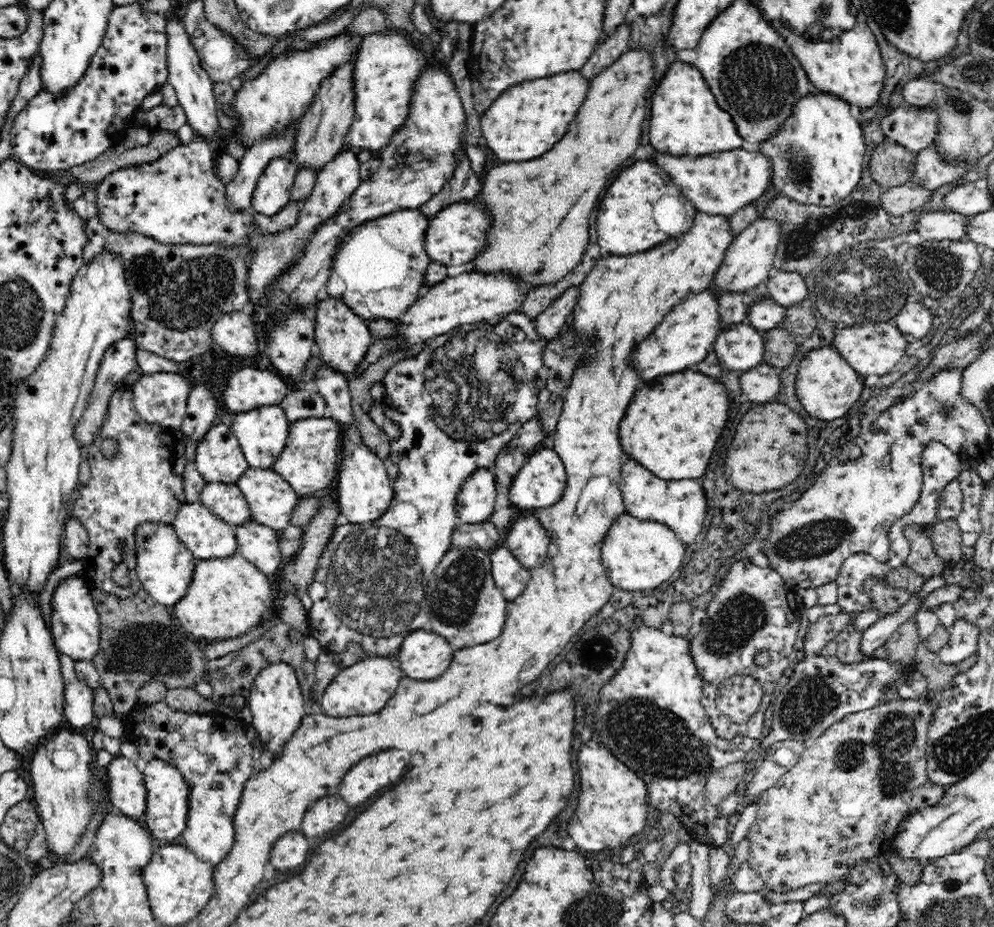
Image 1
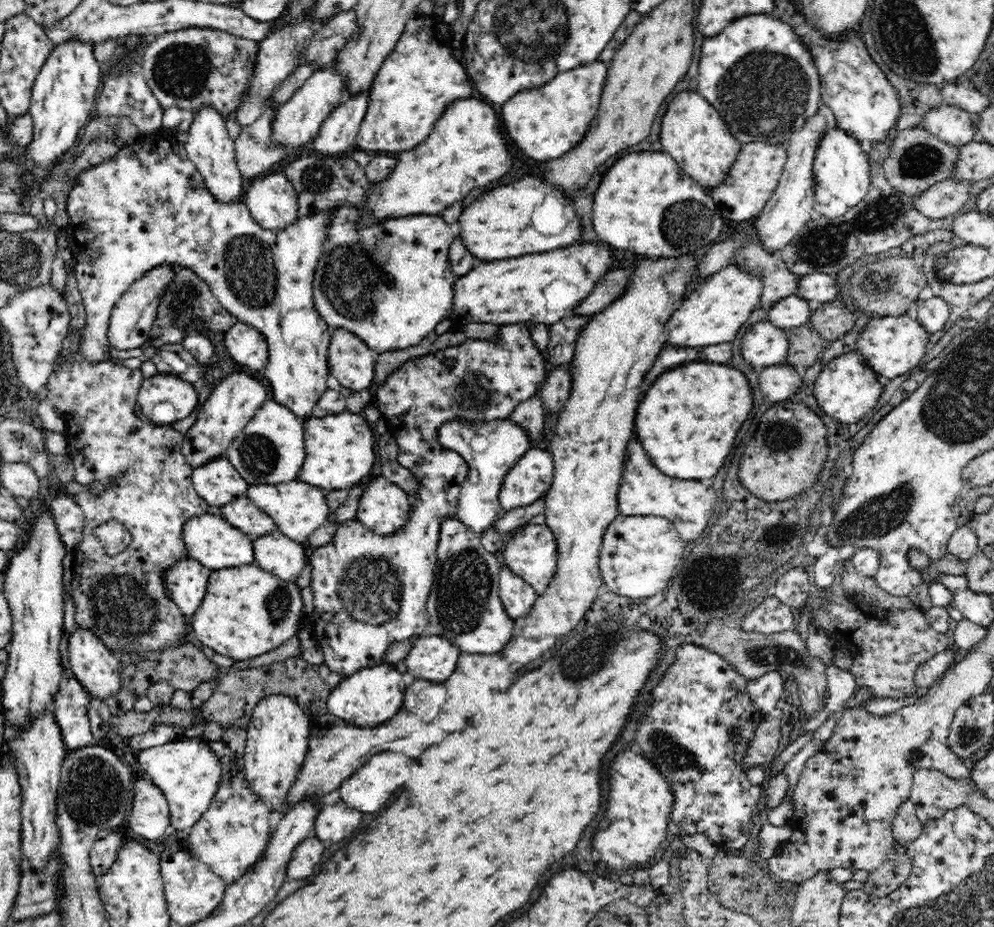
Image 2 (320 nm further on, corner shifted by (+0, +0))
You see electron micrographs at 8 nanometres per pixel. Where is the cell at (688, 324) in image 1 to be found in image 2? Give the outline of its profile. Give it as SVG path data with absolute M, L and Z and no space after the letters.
M729 264L705 279L698 288L690 292L665 324L667 344L674 347L708 347L710 344L732 342L742 325L748 323L750 314L760 306L763 292L760 275L752 275L746 269Z

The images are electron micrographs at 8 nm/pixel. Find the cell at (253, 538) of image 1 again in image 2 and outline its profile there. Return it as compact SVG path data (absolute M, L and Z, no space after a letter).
M279 530L252 538L251 542L255 564L284 581L294 583L307 565L302 543L288 538Z

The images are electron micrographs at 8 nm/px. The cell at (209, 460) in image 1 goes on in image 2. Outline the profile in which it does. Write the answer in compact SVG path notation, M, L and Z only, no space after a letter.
M226 456L193 468L191 479L195 491L209 505L218 507L245 496L249 486Z

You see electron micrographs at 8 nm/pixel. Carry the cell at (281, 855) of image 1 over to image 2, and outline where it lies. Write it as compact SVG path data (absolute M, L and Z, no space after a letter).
M306 837L302 840L291 856L287 866L287 876L292 880L302 880L306 876L310 876L316 868L316 864L320 864L322 860L322 852L324 852L324 844L318 837Z

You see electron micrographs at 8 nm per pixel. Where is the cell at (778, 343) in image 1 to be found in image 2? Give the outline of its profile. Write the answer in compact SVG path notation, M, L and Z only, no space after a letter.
M808 324L786 329L785 332L790 343L785 364L792 365L798 374L804 377L807 368L822 356L826 341Z

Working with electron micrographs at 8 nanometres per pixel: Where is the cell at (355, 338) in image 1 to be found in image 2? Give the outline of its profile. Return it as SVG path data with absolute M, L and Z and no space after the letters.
M348 329L331 331L327 361L329 371L344 388L364 392L372 386L376 358L369 345Z

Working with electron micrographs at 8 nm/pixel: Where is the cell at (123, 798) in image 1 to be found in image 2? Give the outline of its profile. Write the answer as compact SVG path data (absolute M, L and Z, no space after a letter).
M134 782L133 805L128 818L128 826L134 834L155 840L162 840L169 833L170 809L163 792L152 782Z

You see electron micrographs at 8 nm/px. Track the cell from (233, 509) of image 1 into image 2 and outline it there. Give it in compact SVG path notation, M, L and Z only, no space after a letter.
M246 495L220 506L221 516L234 528L246 533L251 538L266 536L267 533L278 531L274 519L258 508Z

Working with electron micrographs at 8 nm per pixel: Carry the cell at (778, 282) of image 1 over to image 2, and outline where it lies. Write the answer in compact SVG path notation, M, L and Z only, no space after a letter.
M813 272L798 278L798 296L802 299L818 300L821 303L835 301L841 296L841 285L836 284L833 275Z

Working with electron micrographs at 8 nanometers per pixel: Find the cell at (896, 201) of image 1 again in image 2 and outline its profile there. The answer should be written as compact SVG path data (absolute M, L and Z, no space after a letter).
M947 179L936 182L924 193L914 196L912 206L927 218L937 220L954 215L968 202L972 190L971 183Z

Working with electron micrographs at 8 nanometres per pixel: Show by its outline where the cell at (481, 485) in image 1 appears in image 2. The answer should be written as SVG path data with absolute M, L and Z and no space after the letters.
M454 419L442 424L440 432L440 446L460 454L469 466L467 478L462 482L455 517L475 533L483 532L493 526L498 512L502 512L500 492L505 474L531 449L533 441L522 425L510 419L474 424Z

